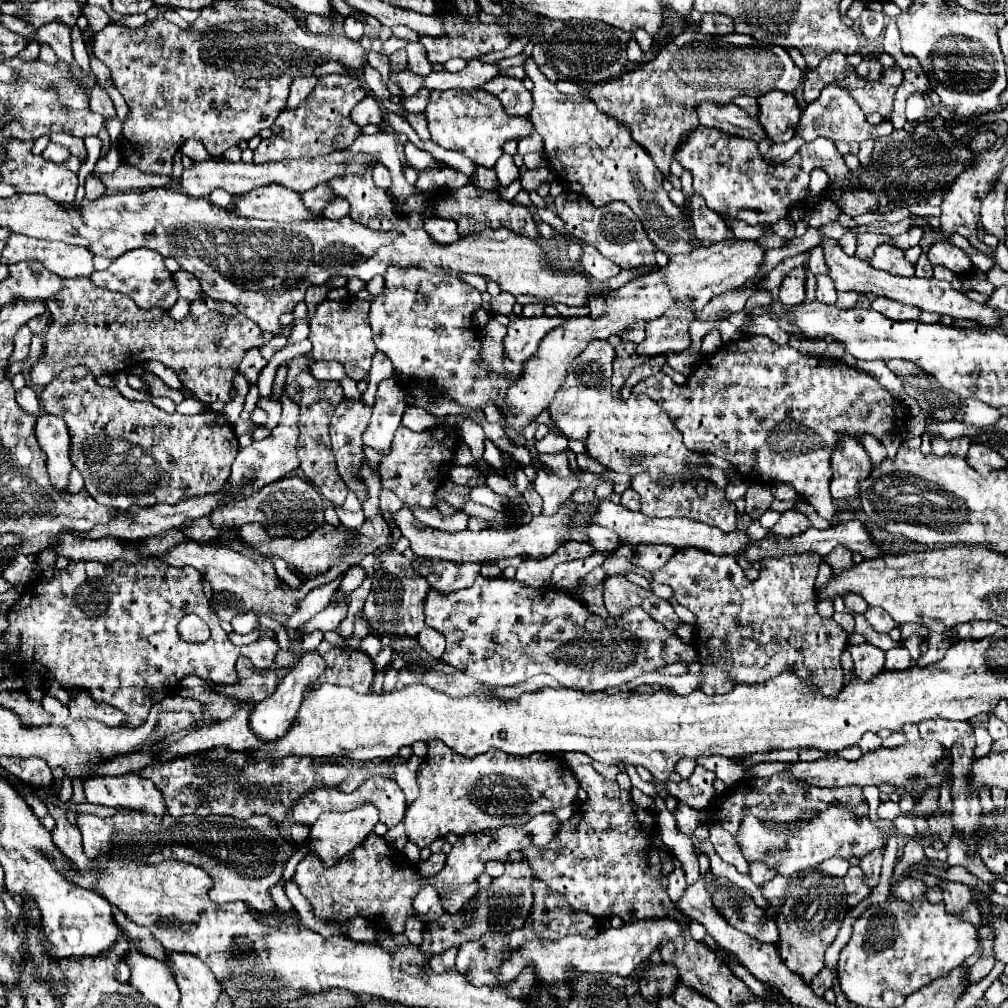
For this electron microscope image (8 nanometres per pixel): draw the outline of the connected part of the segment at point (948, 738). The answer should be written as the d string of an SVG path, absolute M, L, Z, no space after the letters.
M946 719L922 721L920 723L920 735L940 741L940 745L950 751L952 745L956 745L964 737L972 735L972 725L968 721L946 721Z

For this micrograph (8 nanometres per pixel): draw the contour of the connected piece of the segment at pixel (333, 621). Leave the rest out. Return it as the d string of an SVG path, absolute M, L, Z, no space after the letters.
M330 605L330 607L326 607L324 611L320 611L316 617L312 617L309 621L304 623L301 630L305 633L312 633L316 631L316 629L320 629L320 631L336 631L336 625L342 621L342 617L348 613L348 609L344 609L346 605Z

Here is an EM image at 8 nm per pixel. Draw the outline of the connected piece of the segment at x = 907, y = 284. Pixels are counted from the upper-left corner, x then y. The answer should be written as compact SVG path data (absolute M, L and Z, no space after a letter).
M824 239L822 241L822 249L824 249L824 257L826 263L830 267L830 279L834 281L836 291L856 291L856 293L874 293L874 295L884 295L890 297L894 301L902 301L920 309L926 309L926 279L918 279L918 277L892 277L888 273L876 271L870 265L866 265L864 261L856 259L856 257L848 257L834 239Z

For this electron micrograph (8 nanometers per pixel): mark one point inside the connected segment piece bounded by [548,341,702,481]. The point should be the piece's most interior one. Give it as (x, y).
(632, 436)

